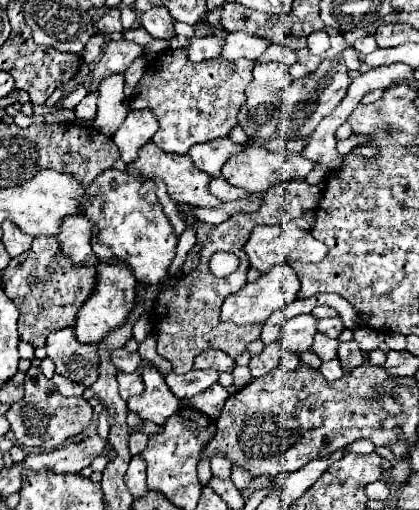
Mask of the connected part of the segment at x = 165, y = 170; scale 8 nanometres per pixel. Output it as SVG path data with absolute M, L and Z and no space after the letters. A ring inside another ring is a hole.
M146 142L138 152L138 160L128 164L126 170L146 180L160 178L166 184L168 196L174 200L174 204L194 204L200 208L214 208L220 204L220 200L208 192L208 182L212 178L206 172L198 170L188 154L166 154L166 152L160 152L160 148L156 148L154 142Z

